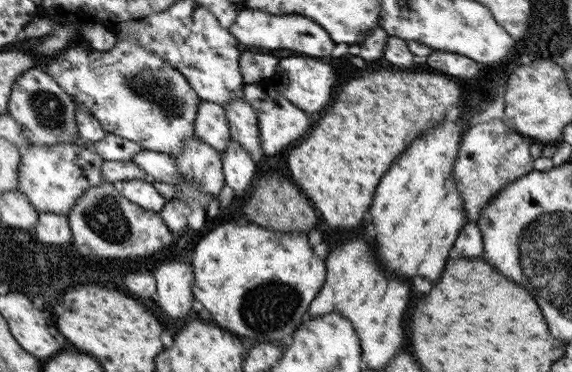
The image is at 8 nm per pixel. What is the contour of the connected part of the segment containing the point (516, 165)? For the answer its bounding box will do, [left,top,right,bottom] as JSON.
[451,119,533,222]

